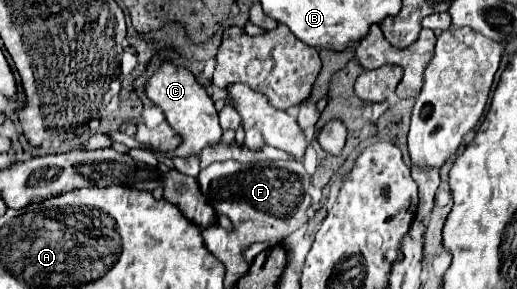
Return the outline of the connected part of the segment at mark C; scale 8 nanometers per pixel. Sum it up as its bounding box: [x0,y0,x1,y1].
[146,64,222,158]

